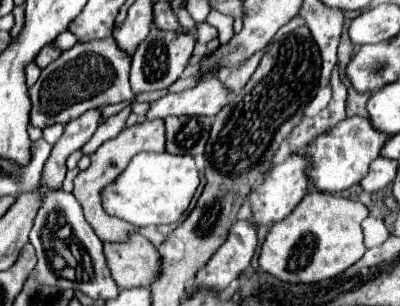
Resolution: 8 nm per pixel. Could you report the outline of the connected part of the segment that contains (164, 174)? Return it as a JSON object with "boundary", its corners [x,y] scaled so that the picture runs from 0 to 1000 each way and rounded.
{"boundary":[[[343,503],[323,542],[253,627],[258,686],[273,706],[303,712],[338,745],[373,732],[433,732],[468,686],[498,608],[498,562],[478,510],[433,503]]]}

